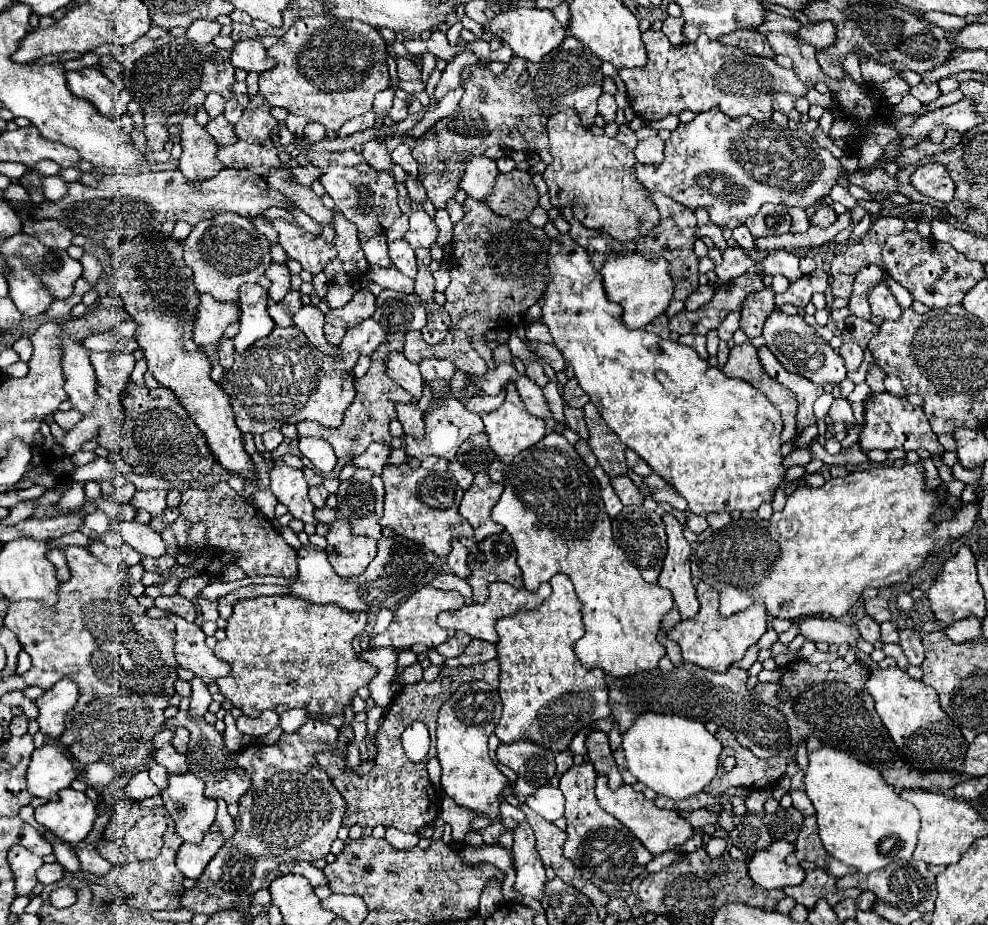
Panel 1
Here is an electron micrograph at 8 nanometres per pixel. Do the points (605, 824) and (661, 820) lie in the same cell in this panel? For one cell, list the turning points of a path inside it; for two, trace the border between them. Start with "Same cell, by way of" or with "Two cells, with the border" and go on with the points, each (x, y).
Two cells, with the border (598, 774), (595, 795), (601, 809), (604, 809), (615, 819), (618, 819), (622, 826), (627, 827), (654, 856)

